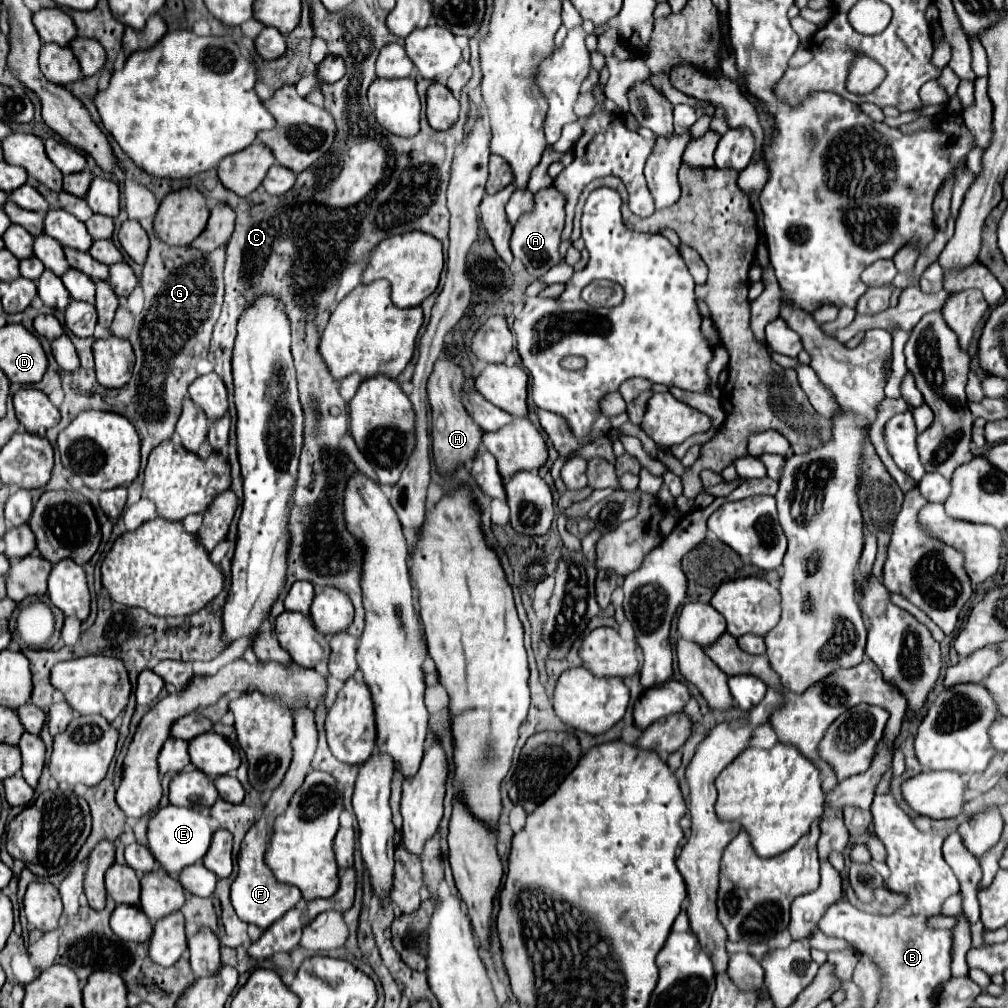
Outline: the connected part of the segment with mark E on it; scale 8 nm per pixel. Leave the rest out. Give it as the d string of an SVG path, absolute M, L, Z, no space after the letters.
M167 805L159 809L151 817L149 827L147 827L149 849L153 857L161 863L161 867L169 873L181 871L187 865L201 861L211 845L211 837L213 837L213 823L207 811L193 811L193 809L177 807L177 805Z

